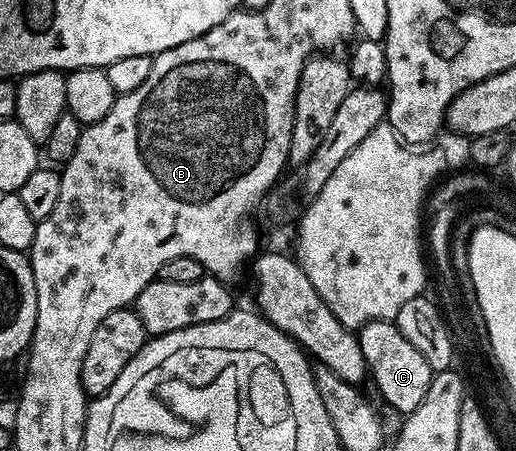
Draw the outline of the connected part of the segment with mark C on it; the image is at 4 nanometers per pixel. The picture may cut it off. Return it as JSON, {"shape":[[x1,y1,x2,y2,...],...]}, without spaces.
{"shape":[[367,319,362,329,357,329,356,335,360,342,360,350,364,354,364,362,369,379,374,379,378,392,401,414,408,414,424,402,424,394,428,394,431,371,428,362,424,362,424,354,400,334,394,320]]}

